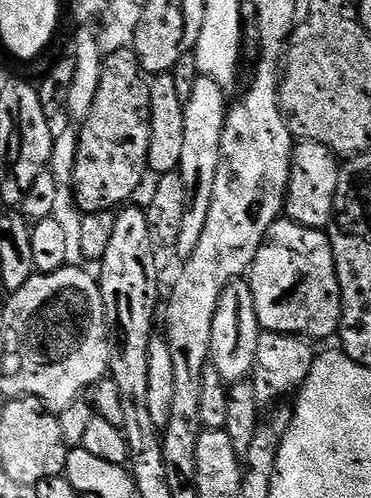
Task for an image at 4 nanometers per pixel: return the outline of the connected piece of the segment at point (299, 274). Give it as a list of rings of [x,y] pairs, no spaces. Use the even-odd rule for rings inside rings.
[[[287,218],[275,220],[264,236],[264,243],[254,258],[246,283],[252,289],[254,314],[263,331],[299,336],[312,342],[328,340],[331,336],[333,339],[339,333],[340,319],[344,317],[344,303],[340,297],[336,255],[332,252],[327,231],[307,228]]]

